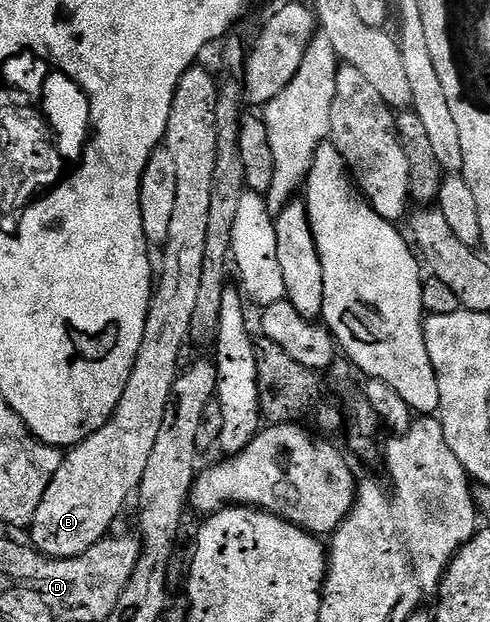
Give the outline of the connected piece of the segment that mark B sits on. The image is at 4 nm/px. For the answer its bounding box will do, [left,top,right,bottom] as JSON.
[30,64,220,558]

